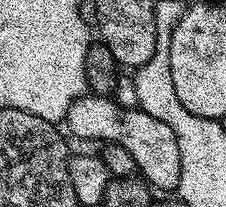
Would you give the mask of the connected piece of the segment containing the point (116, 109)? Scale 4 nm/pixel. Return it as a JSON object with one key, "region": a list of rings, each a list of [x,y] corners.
{"region":[[[82,94],[75,97],[67,111],[66,127],[71,127],[75,136],[88,136],[98,142],[114,142],[125,146],[125,150],[133,154],[136,169],[141,170],[151,185],[161,190],[176,191],[182,170],[182,154],[179,152],[179,142],[175,139],[175,131],[153,118],[149,112],[135,106],[123,109],[111,99],[115,98],[107,94]]]}

